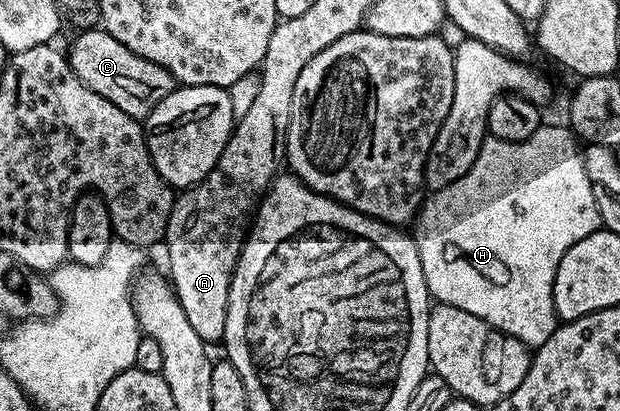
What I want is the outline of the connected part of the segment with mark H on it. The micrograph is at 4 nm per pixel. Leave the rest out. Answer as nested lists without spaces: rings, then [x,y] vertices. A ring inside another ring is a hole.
[[[541,124],[522,142],[485,140],[474,167],[423,202],[414,232],[429,298],[442,305],[462,307],[462,311],[478,315],[478,319],[529,347],[546,343],[558,324],[552,292],[562,255],[578,239],[586,239],[601,228],[592,181],[584,166],[585,154],[576,150],[578,141],[571,128],[561,125]]]

